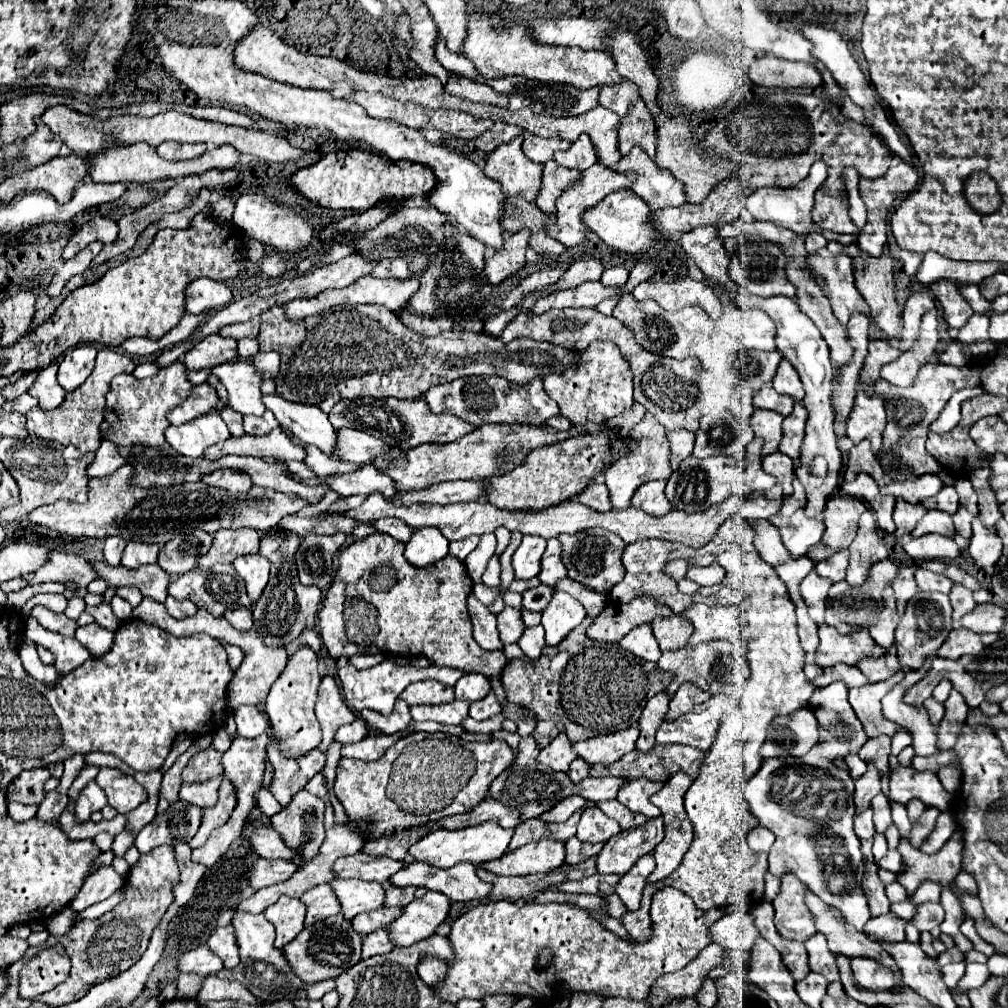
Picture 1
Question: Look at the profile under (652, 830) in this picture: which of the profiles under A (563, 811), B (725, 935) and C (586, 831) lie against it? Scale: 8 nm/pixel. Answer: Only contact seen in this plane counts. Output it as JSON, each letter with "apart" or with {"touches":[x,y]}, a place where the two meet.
{"A":"apart","B":"apart","C":{"touches":[612,836]}}

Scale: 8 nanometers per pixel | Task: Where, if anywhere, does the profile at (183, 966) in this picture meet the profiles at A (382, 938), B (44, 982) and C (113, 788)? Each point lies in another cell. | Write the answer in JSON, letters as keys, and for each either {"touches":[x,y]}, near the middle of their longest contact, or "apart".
{"A":"apart","B":"apart","C":"apart"}

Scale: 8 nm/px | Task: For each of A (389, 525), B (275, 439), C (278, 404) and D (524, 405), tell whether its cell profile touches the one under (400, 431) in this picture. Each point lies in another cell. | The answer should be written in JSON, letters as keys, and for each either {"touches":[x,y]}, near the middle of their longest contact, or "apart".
{"A":"apart","B":"apart","C":{"touches":[331,423]},"D":{"touches":[447,412]}}

